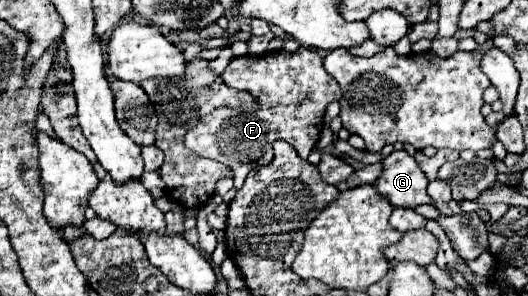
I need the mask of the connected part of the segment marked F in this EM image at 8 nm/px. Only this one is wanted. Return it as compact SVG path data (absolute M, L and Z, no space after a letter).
M298 48L296 52L268 52L262 56L242 56L232 58L232 62L222 72L226 86L236 90L246 90L254 96L256 106L250 110L236 108L216 108L206 114L188 134L186 146L198 156L222 162L234 172L234 188L240 190L246 176L258 166L270 164L274 158L272 144L276 140L286 140L300 158L308 158L324 126L324 110L330 102L340 100L342 92L338 82L326 74L322 66L324 58L318 50Z

